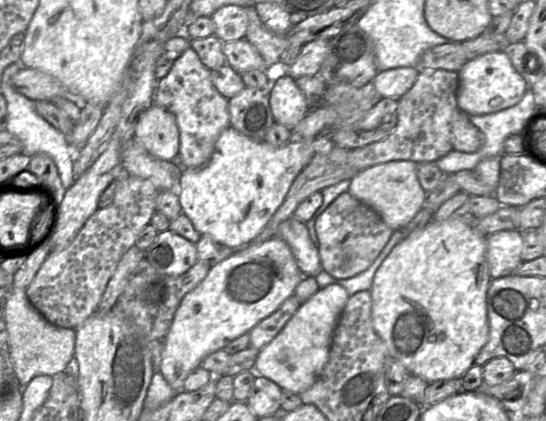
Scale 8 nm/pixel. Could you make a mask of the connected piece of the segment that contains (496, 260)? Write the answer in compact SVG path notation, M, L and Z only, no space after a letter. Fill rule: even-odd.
M503 230L487 235L487 257L492 279L511 275L523 262L523 232Z

